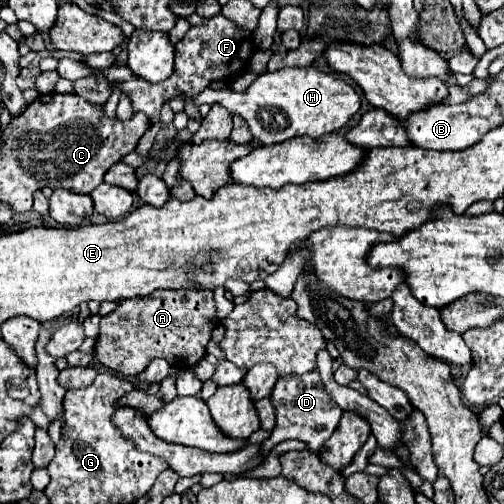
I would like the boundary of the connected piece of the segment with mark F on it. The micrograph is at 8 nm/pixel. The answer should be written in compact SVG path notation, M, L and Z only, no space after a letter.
M217 14L215 18L207 18L201 26L193 26L183 36L183 40L177 42L174 47L175 60L173 74L165 82L159 82L159 84L151 84L151 82L145 82L145 80L129 80L129 82L121 82L121 84L109 82L111 88L119 86L121 94L129 96L133 112L143 112L153 124L159 122L161 106L167 100L175 98L177 94L185 96L185 112L187 112L187 116L195 118L195 120L201 120L201 114L191 104L191 98L195 94L199 94L201 90L205 90L209 86L209 82L223 80L223 78L227 80L227 78L233 78L235 74L239 74L239 72L243 72L247 68L247 64L249 64L251 54L255 52L255 42L253 42L251 32L247 34L245 30L237 28L231 20L227 20L221 14Z

